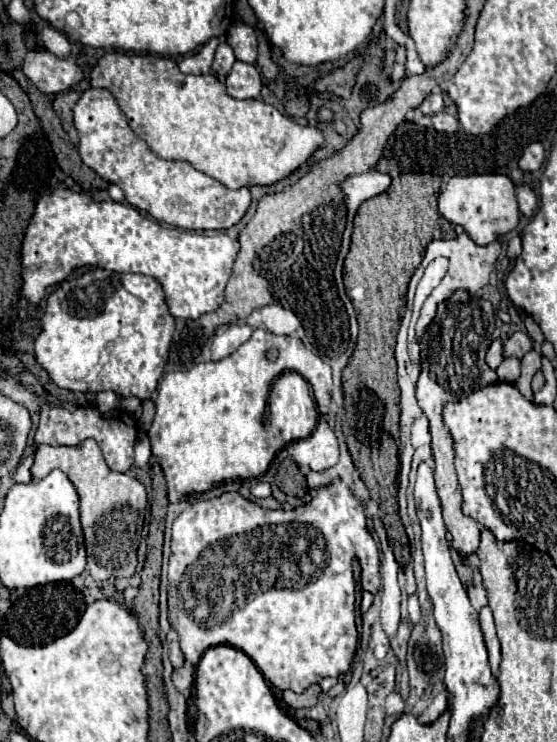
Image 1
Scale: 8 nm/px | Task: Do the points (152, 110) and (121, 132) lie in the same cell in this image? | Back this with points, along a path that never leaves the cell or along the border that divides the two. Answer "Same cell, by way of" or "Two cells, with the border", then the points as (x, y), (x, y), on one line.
Two cells, with the border (110, 92), (117, 100), (121, 111), (125, 114), (131, 129), (141, 139), (145, 140), (149, 149), (157, 156)

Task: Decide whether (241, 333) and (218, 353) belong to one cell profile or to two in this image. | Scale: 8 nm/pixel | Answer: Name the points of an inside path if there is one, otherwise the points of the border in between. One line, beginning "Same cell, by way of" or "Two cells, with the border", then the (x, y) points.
Same cell, by way of (224, 337)

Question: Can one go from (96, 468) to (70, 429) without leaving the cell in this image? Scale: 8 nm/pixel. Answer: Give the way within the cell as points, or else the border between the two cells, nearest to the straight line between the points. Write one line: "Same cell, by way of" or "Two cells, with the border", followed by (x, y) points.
Two cells, with the border (36, 449), (37, 445), (42, 444), (52, 446), (79, 445), (85, 439), (93, 438), (99, 444), (107, 465), (113, 471), (130, 473)

